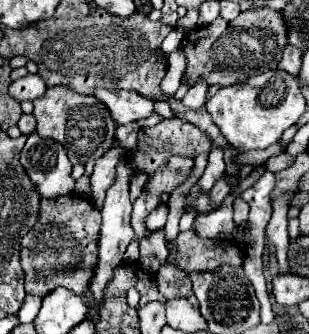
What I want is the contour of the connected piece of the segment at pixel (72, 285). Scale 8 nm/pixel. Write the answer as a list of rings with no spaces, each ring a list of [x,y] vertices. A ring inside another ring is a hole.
[[[78,194],[60,196],[56,200],[42,200],[36,226],[20,242],[20,264],[26,272],[26,292],[34,296],[46,296],[54,288],[64,286],[74,294],[82,296],[92,278],[92,270],[98,256],[98,232],[100,232],[100,212],[94,208],[92,200]],[[46,270],[68,270],[70,276],[36,276],[36,272]]]

